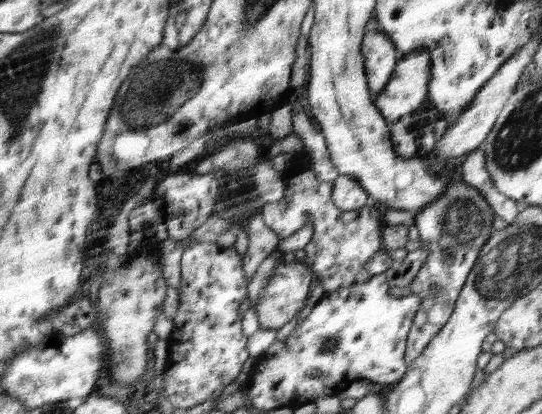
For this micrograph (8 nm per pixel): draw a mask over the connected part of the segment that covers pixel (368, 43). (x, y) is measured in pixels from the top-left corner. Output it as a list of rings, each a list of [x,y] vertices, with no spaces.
[[[377,28],[365,36],[362,52],[366,56],[366,72],[371,92],[377,95],[390,82],[393,68],[398,67],[399,56],[395,56],[395,42],[391,41],[391,36]]]

